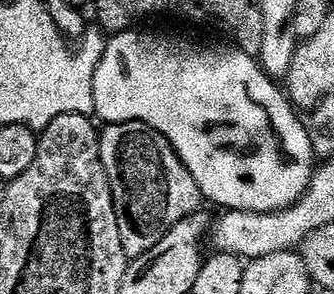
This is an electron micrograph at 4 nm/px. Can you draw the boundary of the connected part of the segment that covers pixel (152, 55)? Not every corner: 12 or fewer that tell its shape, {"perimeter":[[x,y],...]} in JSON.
{"perimeter":[[107,39],[104,124],[146,125],[200,196],[269,213],[311,132],[254,54]]}

